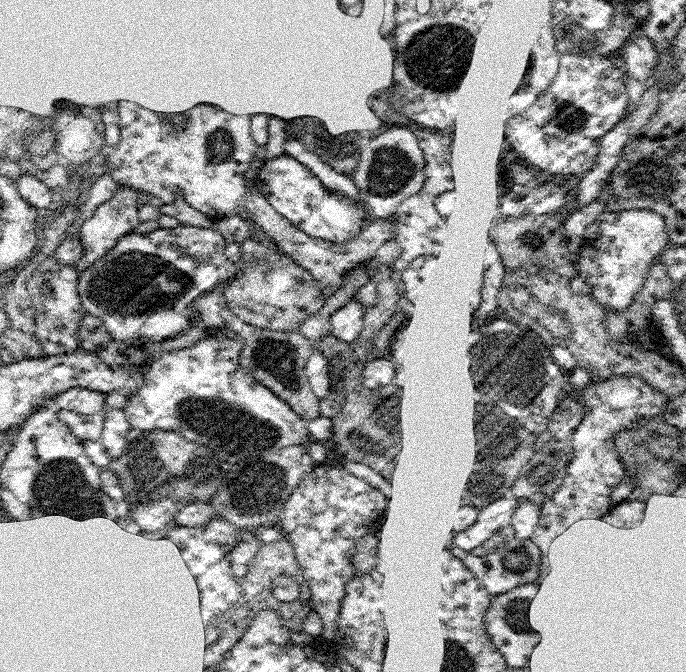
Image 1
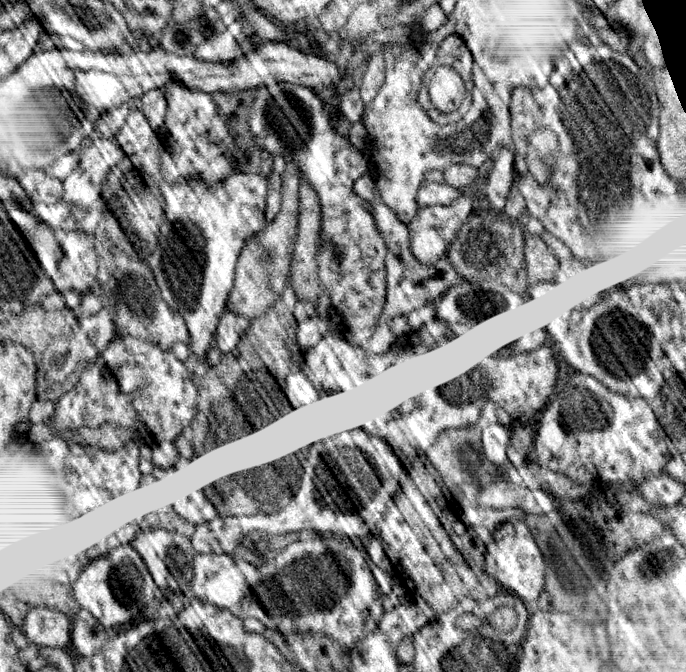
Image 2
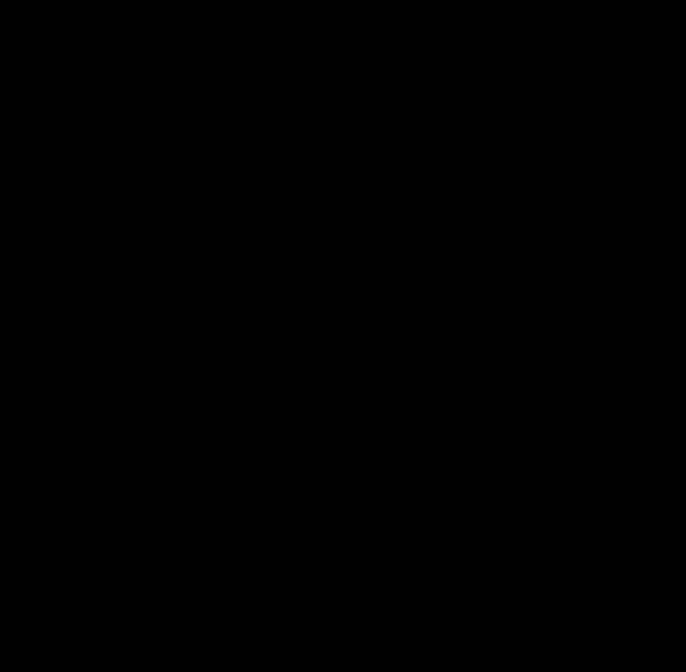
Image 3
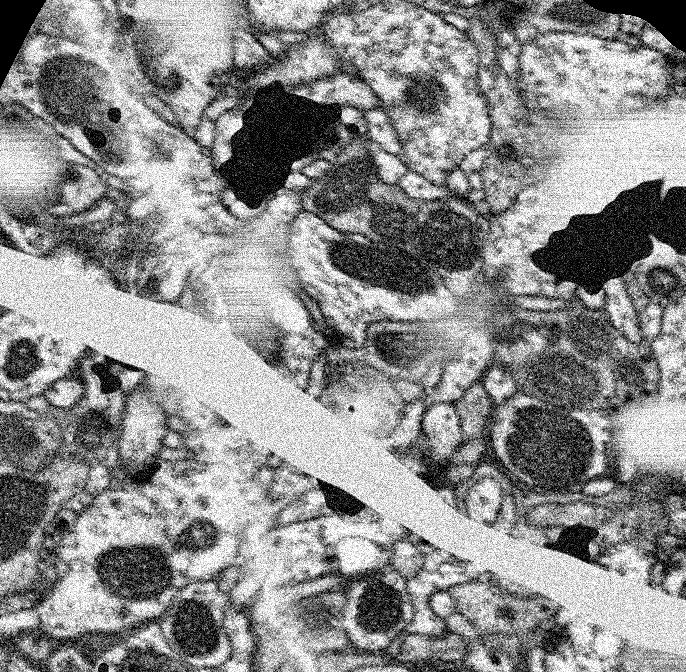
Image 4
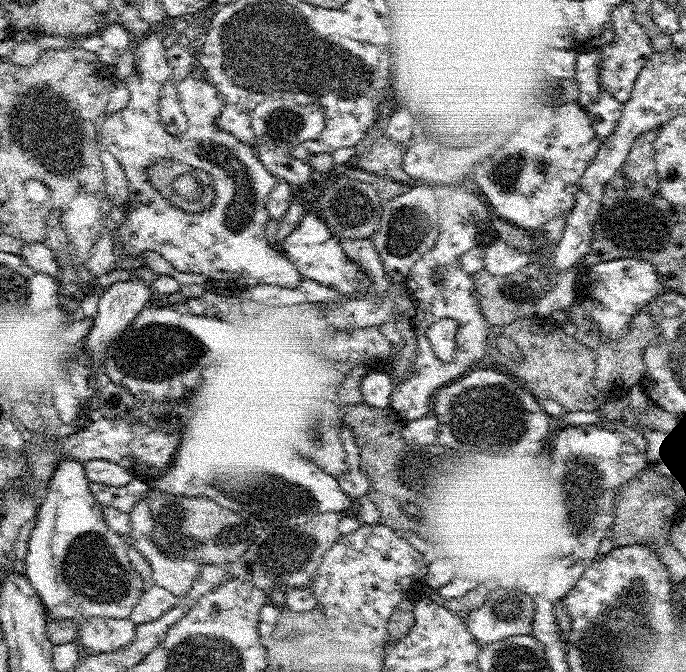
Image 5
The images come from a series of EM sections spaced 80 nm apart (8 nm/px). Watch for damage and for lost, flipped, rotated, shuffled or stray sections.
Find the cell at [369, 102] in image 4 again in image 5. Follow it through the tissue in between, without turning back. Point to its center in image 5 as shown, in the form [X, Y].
[99, 635]

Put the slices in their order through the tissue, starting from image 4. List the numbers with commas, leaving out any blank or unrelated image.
4, 1, 5, 2

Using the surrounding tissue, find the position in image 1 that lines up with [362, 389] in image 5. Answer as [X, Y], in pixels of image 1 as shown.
[335, 326]

